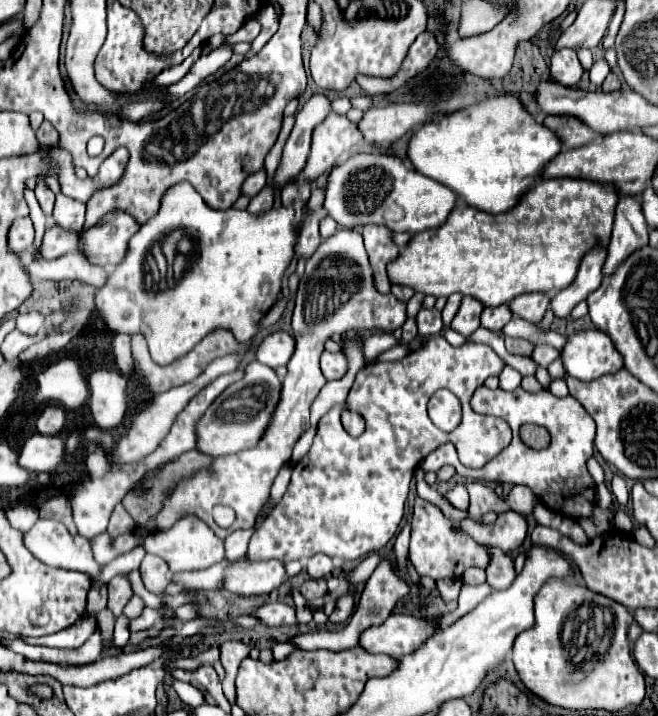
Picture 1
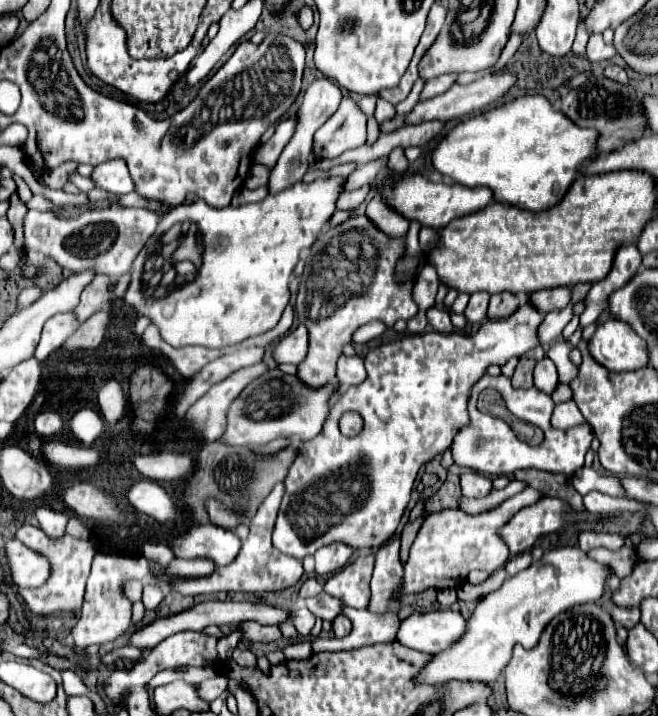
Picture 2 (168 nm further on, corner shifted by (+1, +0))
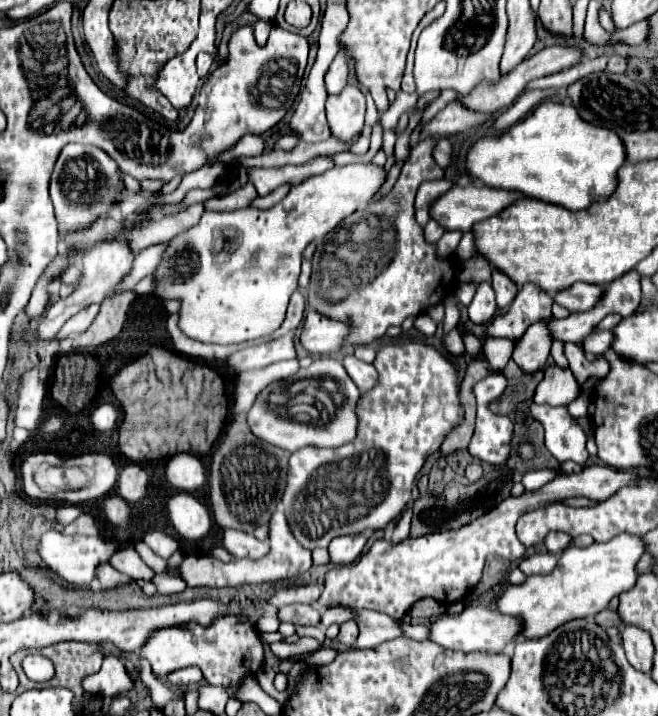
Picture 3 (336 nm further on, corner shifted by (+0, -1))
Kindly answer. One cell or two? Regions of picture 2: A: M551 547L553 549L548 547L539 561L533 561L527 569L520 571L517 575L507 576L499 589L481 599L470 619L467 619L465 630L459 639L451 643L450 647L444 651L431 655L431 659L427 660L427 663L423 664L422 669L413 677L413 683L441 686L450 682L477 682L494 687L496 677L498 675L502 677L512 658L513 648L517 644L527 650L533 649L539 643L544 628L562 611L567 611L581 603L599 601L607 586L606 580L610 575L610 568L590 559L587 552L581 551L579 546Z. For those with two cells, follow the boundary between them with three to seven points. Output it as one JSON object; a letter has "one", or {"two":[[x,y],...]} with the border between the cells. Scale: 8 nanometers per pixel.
{"A":"one"}

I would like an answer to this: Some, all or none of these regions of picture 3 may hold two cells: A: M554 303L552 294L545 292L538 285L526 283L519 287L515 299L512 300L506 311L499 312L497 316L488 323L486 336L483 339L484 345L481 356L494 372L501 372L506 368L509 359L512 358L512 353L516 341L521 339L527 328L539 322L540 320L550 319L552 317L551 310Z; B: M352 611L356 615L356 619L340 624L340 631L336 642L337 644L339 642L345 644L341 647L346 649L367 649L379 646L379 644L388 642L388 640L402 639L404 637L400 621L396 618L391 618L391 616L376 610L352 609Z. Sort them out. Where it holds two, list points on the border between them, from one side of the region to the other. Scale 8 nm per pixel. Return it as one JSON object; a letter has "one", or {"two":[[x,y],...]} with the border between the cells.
{"A":{"two":[[486,336],[508,337],[514,342]]},"B":{"two":[[356,620],[358,636],[354,641],[353,647]]}}

